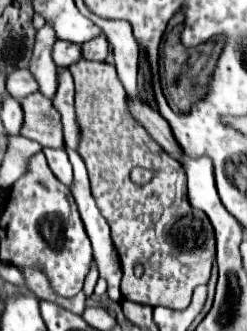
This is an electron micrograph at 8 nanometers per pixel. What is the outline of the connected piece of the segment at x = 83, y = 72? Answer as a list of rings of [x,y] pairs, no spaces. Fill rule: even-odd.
[[[80,59],[80,61],[76,61],[76,63],[70,65],[70,73],[72,73],[72,77],[74,77],[74,85],[76,85],[76,123],[78,123],[78,129],[80,129],[78,153],[80,153],[82,161],[86,163],[86,169],[88,169],[88,175],[90,175],[92,197],[94,197],[94,201],[96,201],[100,213],[104,215],[104,219],[106,219],[108,225],[110,225],[112,241],[114,241],[114,247],[116,247],[118,257],[120,257],[120,267],[122,267],[122,297],[128,299],[128,301],[134,301],[134,303],[150,305],[150,307],[158,307],[158,305],[162,305],[162,307],[170,307],[170,309],[182,311],[182,309],[186,309],[186,307],[190,305],[190,297],[192,297],[194,287],[198,287],[198,285],[206,285],[208,279],[210,279],[210,269],[212,269],[212,263],[214,263],[214,259],[216,259],[214,229],[212,229],[212,225],[210,225],[206,213],[202,213],[202,211],[198,211],[198,209],[194,209],[194,207],[190,207],[190,203],[188,203],[188,197],[186,197],[186,173],[184,173],[184,167],[182,167],[178,161],[174,161],[172,157],[168,157],[168,155],[166,155],[166,153],[164,153],[164,151],[162,151],[162,149],[160,149],[160,147],[150,139],[150,135],[146,135],[146,131],[144,131],[144,129],[134,121],[134,117],[128,115],[128,107],[126,107],[126,91],[124,91],[124,87],[122,87],[122,83],[118,83],[118,75],[116,75],[114,67],[108,65],[108,63],[98,63],[98,61],[86,61],[86,59]],[[134,167],[144,167],[144,169],[150,169],[150,171],[154,173],[154,175],[152,175],[152,181],[146,185],[146,191],[144,191],[144,193],[142,193],[142,191],[140,191],[140,189],[130,181],[130,171],[132,171]],[[164,209],[172,209],[172,211],[174,211],[174,221],[154,221],[154,219],[158,219],[158,215],[160,215]],[[156,223],[164,223],[164,229],[162,229],[162,231],[156,229]],[[138,263],[140,263],[142,269],[144,269],[140,277],[134,275],[134,267],[136,267]]]

